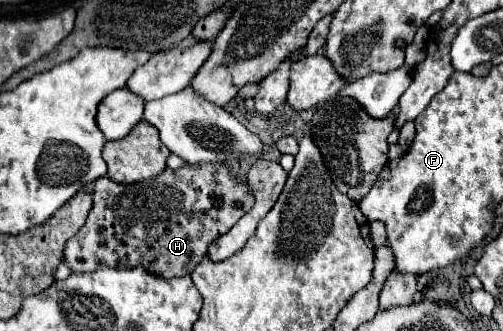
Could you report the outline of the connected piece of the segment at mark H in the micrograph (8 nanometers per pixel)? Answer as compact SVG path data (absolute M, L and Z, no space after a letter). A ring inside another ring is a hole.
M209 162L203 166L185 164L181 170L165 168L159 176L141 180L135 184L117 184L107 176L95 180L93 186L93 208L83 228L67 242L63 260L69 264L73 274L95 272L99 264L113 268L137 268L143 266L147 272L159 278L187 276L203 260L211 242L231 230L231 226L247 214L255 204L251 186L245 180L237 180L235 174L223 162Z

